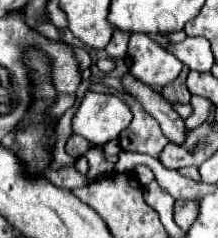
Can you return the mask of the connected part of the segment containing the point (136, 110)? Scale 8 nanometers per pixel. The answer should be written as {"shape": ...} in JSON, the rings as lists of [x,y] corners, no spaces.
{"shape":[[[91,84],[89,90],[93,92],[109,92],[109,94],[117,94],[133,112],[133,122],[129,124],[127,130],[121,132],[119,136],[119,144],[123,150],[127,152],[141,152],[141,154],[149,154],[153,158],[157,158],[157,154],[165,148],[165,144],[169,142],[159,126],[159,122],[147,114],[141,104],[131,98],[129,94],[123,94],[123,92],[117,92],[109,86],[103,86],[103,84]]]}

